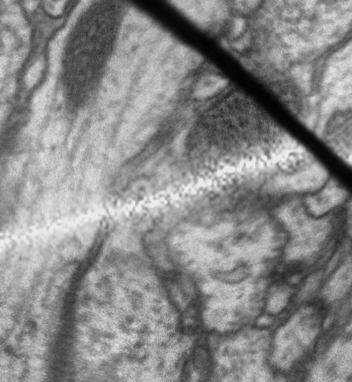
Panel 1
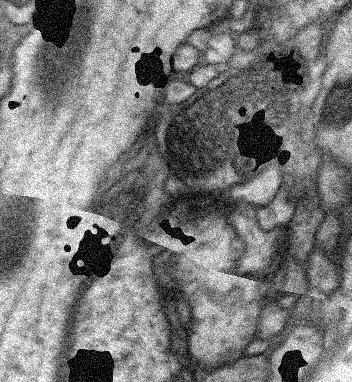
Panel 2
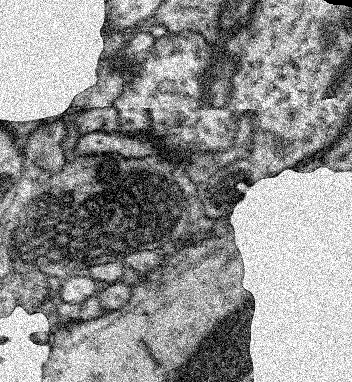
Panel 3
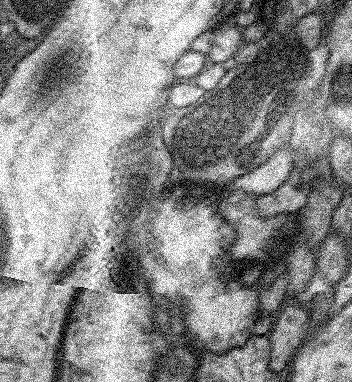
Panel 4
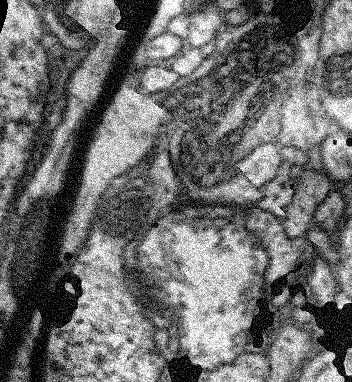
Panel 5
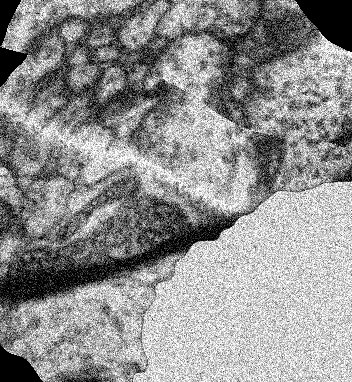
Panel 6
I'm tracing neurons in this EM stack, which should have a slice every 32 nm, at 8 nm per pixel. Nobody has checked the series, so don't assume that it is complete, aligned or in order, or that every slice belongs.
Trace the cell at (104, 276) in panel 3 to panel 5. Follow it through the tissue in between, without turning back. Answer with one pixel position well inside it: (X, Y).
(184, 65)

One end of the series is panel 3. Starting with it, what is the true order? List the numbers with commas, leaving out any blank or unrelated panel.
3, 1, 2, 4, 5, 6

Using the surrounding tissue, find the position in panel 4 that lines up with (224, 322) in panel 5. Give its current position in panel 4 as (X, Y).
(232, 303)

